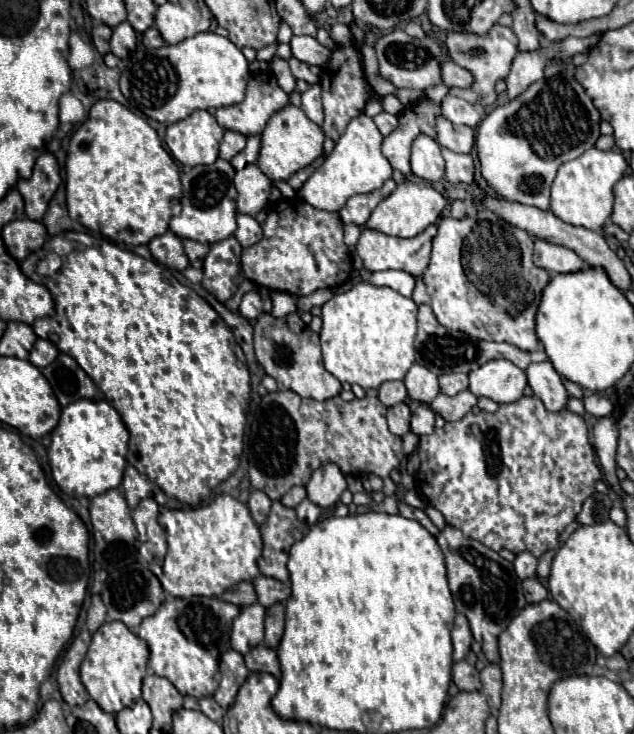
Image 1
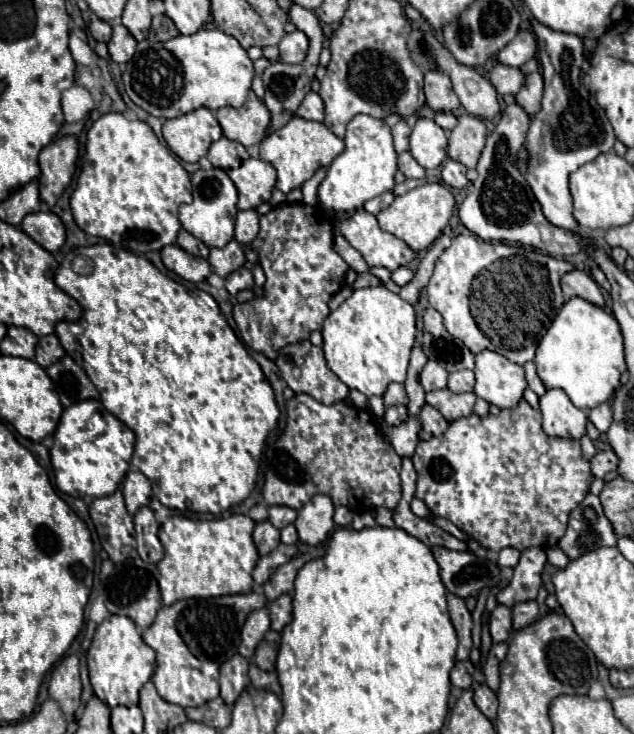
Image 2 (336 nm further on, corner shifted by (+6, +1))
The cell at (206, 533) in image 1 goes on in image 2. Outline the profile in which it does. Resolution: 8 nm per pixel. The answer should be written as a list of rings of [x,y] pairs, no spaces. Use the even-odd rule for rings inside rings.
[[[179,514],[167,518],[159,530],[165,556],[157,564],[163,604],[171,606],[185,598],[215,598],[251,592],[251,572],[259,560],[259,552],[251,538],[253,526],[255,522],[243,514],[217,520],[189,520]]]

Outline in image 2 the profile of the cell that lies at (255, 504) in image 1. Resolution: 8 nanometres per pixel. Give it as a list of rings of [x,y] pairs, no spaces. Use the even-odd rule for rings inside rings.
[[[267,520],[267,522],[261,522],[261,524],[255,524],[255,530],[253,530],[253,542],[259,550],[259,556],[267,556],[269,552],[273,552],[281,538],[279,538],[279,530]]]

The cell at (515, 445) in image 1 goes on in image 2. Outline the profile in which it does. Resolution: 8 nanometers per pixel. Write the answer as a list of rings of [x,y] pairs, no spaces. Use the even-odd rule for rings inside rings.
[[[525,400],[519,402],[517,408],[511,408],[511,410],[501,410],[499,416],[485,416],[485,418],[479,418],[475,414],[471,414],[469,418],[461,418],[461,420],[455,420],[449,424],[447,432],[439,438],[431,438],[431,440],[421,440],[415,454],[413,454],[413,464],[415,464],[415,470],[417,470],[417,492],[415,496],[419,500],[423,500],[429,510],[433,512],[433,516],[439,516],[439,518],[447,518],[451,520],[457,528],[465,530],[473,540],[477,540],[483,548],[489,548],[493,552],[499,552],[507,546],[511,548],[517,548],[517,550],[525,550],[525,548],[531,548],[531,546],[539,546],[539,548],[551,548],[559,542],[559,538],[565,534],[565,528],[567,528],[567,518],[569,518],[569,512],[587,496],[589,492],[589,486],[593,482],[593,476],[591,476],[591,466],[589,466],[589,460],[585,460],[581,456],[581,446],[579,442],[575,440],[569,440],[569,438],[551,438],[543,432],[541,428],[541,412],[539,410],[533,410]]]

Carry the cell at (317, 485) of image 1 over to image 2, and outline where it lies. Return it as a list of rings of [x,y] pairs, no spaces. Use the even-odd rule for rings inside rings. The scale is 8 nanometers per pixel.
[[[315,494],[301,510],[295,520],[299,540],[309,546],[317,546],[329,538],[335,528],[333,522],[335,506],[329,496]]]

